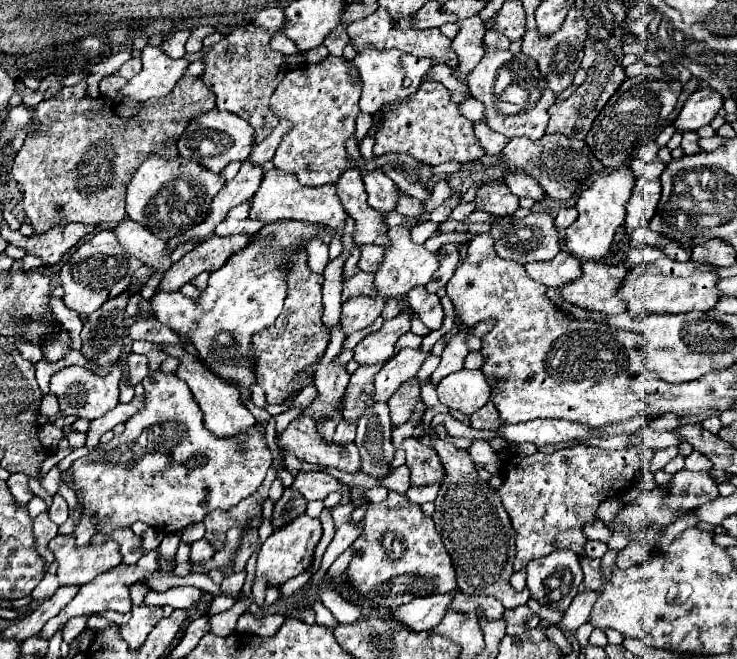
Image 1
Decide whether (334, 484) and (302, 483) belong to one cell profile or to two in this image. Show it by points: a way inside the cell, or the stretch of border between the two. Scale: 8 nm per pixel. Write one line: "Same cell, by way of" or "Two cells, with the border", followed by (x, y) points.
Same cell, by way of (331, 486)

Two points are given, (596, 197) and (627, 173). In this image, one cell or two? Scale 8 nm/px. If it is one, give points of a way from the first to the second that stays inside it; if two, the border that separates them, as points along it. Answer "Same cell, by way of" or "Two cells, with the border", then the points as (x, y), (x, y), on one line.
Same cell, by way of (597, 200)

